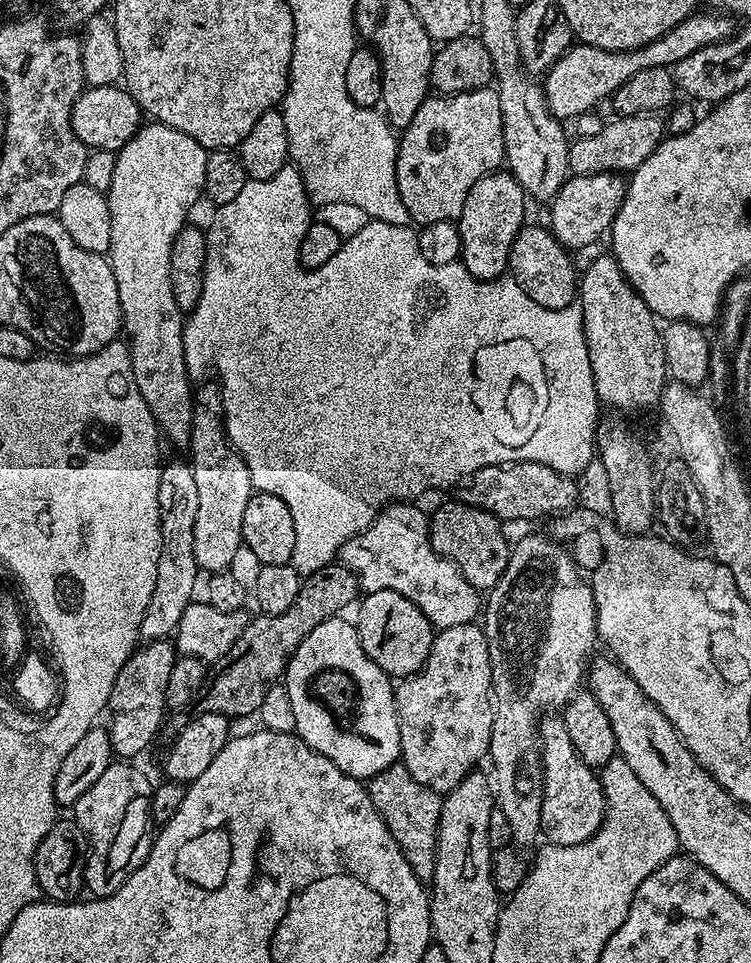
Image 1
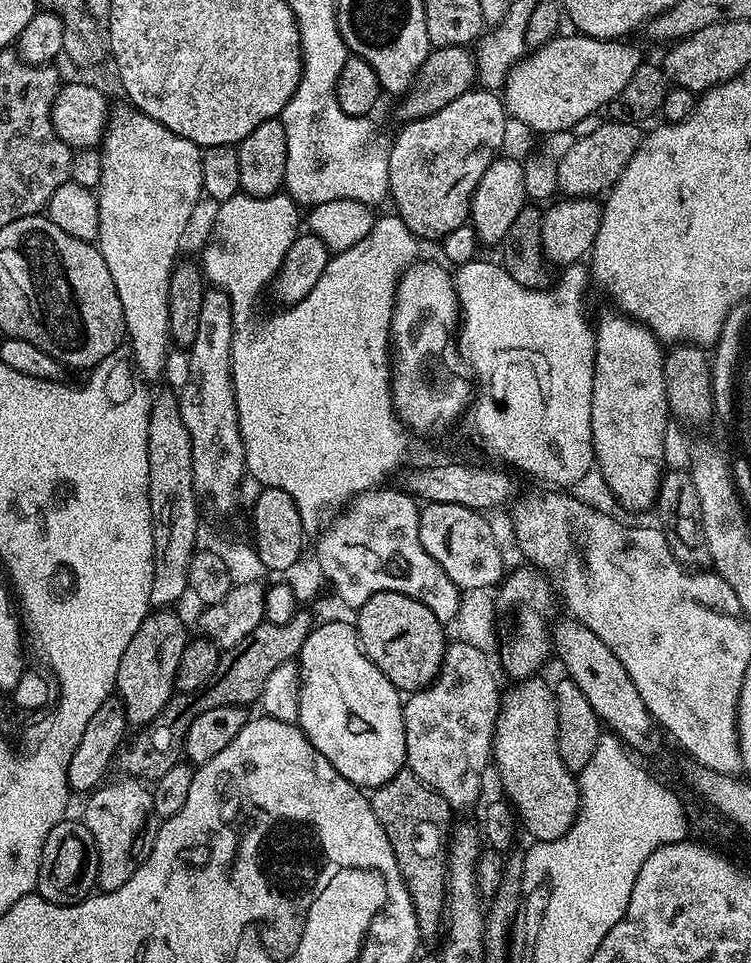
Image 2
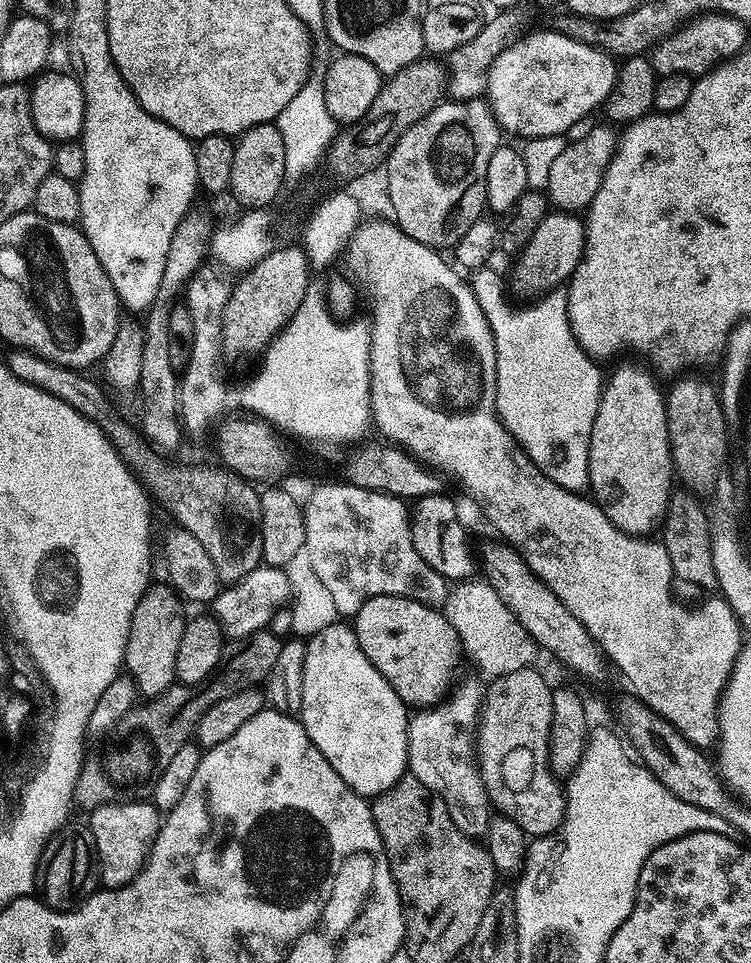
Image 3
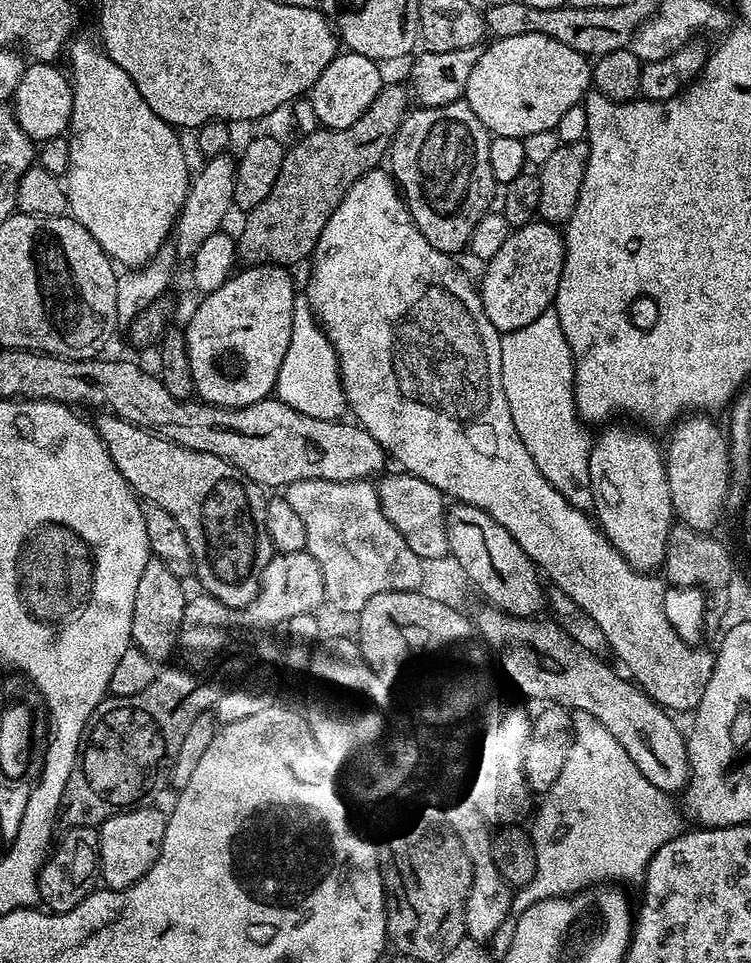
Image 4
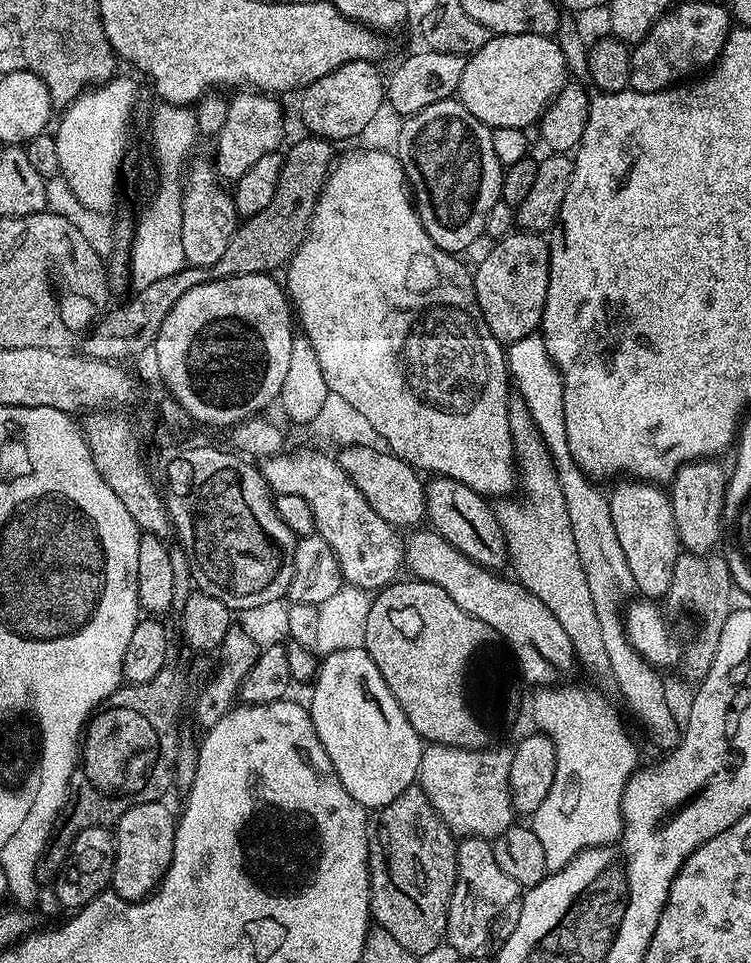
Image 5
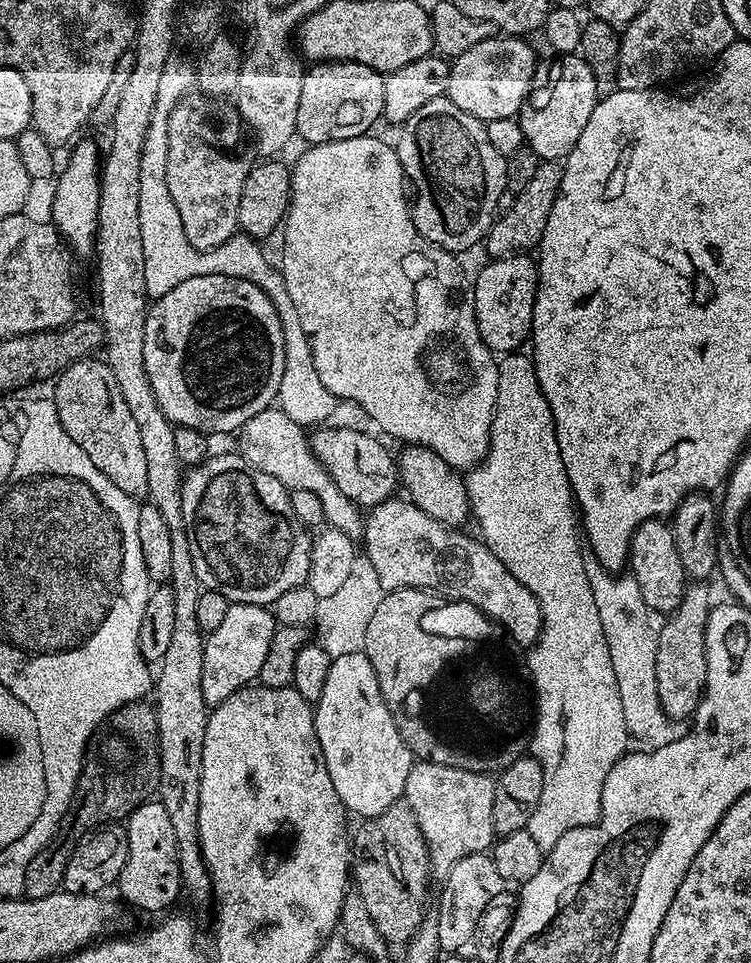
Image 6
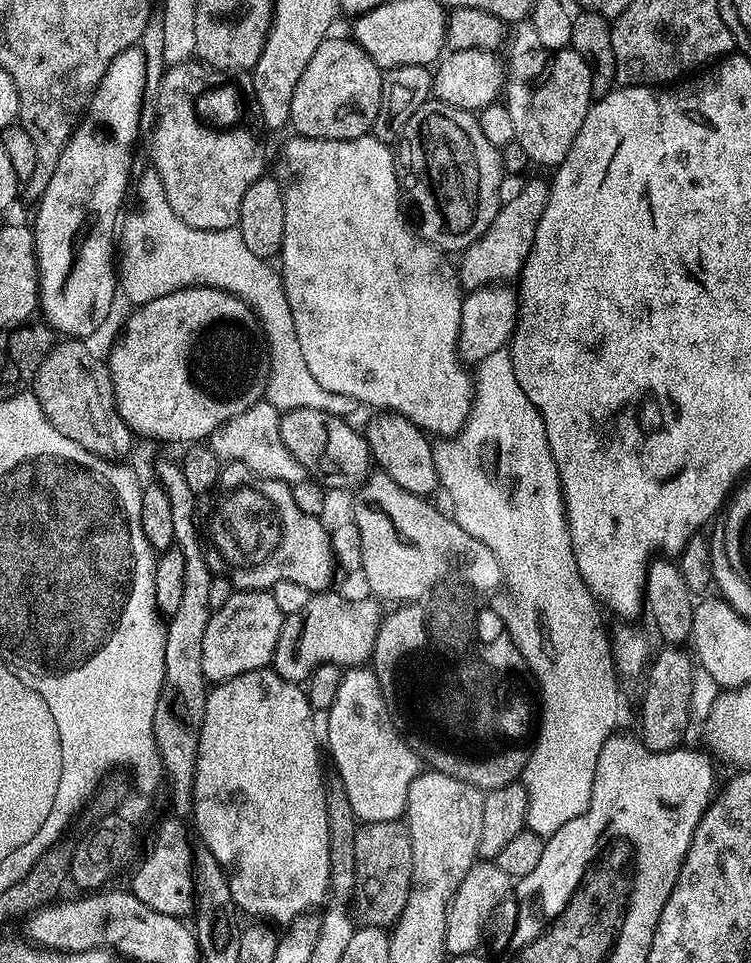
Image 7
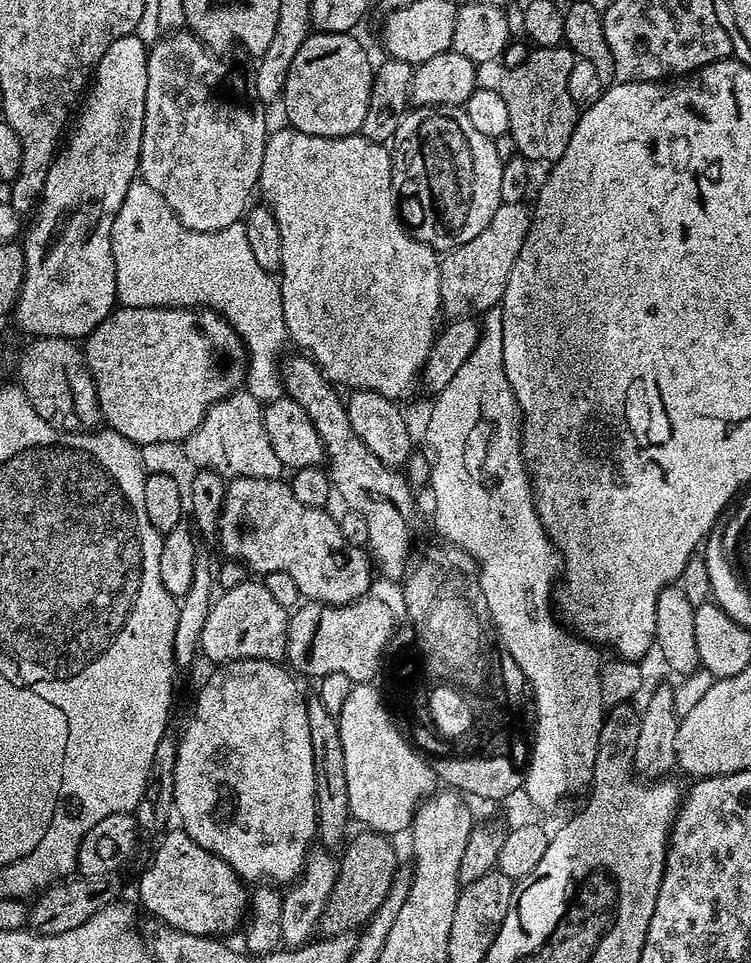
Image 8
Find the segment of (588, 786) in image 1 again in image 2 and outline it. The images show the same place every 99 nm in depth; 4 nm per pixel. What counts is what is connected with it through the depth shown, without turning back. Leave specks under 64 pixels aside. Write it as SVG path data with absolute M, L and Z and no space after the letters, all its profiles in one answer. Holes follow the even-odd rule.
M529 678L511 685L512 689L503 693L500 713L496 719L496 732L492 735L492 760L494 772L500 775L503 795L510 801L519 823L533 837L533 841L557 840L570 830L580 809L580 785L577 777L562 762L558 754L558 710L556 694L540 678Z

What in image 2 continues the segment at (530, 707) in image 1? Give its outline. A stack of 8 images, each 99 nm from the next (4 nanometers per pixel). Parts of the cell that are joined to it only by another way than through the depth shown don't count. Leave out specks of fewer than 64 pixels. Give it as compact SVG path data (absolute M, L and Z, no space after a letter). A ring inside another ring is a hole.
M524 566L528 568L516 568L505 575L498 591L495 593L496 602L496 624L495 639L500 639L500 664L504 672L509 676L509 681L519 682L537 675L536 672L548 660L548 651L552 652L554 640L550 635L550 624L548 628L548 615L552 612L552 596L554 600L554 589L547 576L535 566Z

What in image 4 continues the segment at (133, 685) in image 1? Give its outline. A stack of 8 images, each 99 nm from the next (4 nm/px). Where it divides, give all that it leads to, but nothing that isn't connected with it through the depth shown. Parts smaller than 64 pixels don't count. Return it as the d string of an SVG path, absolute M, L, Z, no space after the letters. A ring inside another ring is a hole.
M149 558L142 578L138 578L138 594L134 594L134 614L132 615L132 644L142 650L149 660L161 662L177 647L177 632L182 626L182 614L186 593L181 577L170 574L166 562Z

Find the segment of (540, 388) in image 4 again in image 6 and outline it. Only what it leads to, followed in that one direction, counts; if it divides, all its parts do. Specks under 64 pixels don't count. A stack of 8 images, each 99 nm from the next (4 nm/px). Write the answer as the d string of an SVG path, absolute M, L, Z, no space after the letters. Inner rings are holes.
M585 555L583 565L586 571L586 578L589 579L590 590L593 591L594 602L597 603L598 618L601 619L602 632L605 635L606 646L609 647L610 660L614 667L614 678L617 679L618 694L623 708L623 717L626 718L628 731L631 735L640 738L648 735L650 743L657 747L669 744L670 741L682 738L688 733L687 723L683 720L669 720L661 708L657 690L657 671L654 664L657 661L657 634L655 623L652 624L651 611L638 584L630 574L616 575L607 568L603 568L596 556Z

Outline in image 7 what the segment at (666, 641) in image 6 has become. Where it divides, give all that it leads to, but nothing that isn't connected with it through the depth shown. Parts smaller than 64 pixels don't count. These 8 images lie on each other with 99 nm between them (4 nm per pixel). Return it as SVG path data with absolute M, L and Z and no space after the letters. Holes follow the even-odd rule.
M665 646L651 659L647 669L648 689L640 704L640 729L645 746L651 752L672 752L690 728L690 698L694 660L680 646Z

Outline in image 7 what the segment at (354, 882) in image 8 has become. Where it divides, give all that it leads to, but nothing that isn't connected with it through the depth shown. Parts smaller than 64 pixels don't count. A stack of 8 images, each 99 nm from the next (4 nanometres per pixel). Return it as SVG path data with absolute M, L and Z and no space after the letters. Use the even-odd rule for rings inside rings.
M369 820L356 829L354 838L356 888L352 891L351 911L366 927L387 929L395 925L406 906L412 885L412 847L407 827L400 820Z

